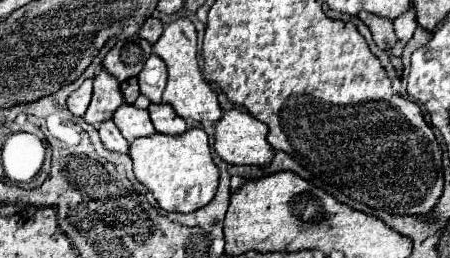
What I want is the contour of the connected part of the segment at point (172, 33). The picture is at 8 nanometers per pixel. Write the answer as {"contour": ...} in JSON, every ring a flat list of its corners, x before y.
{"contour":[[177,19,173,23,169,23,161,35,161,39,153,45,153,53,159,55,167,69,169,69,169,81,167,87,163,91,163,103,169,103,175,113,183,119,191,119,191,121,213,121,217,123,223,115,219,101,217,101,217,93,205,83,199,63,197,63,197,29,189,19]]}

